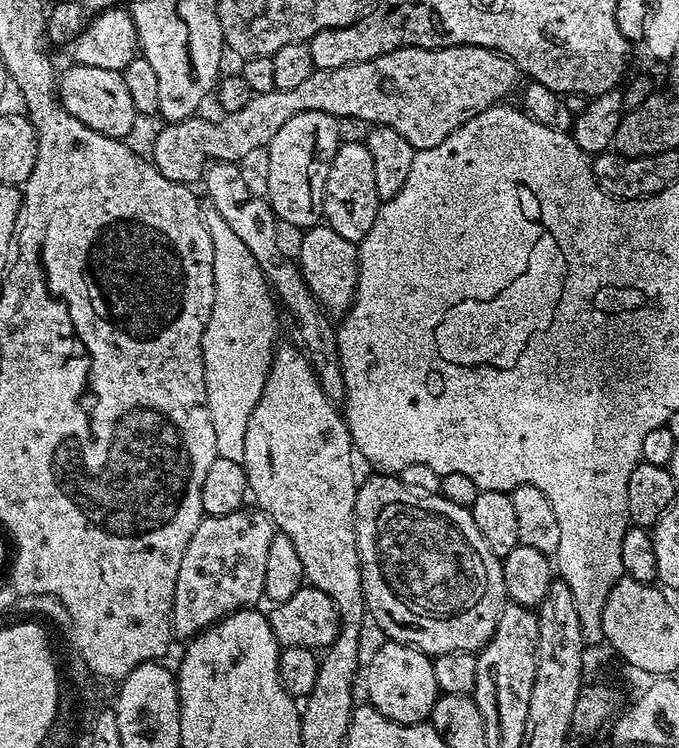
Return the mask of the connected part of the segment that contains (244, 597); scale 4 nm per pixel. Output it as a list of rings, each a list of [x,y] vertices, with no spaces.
[[[241,510],[234,514],[205,516],[200,521],[186,554],[182,554],[182,566],[178,566],[178,582],[174,586],[172,603],[172,635],[177,641],[191,641],[206,628],[220,623],[233,612],[251,609],[259,600],[265,599],[264,582],[266,580],[266,554],[270,551],[270,542],[274,535],[274,525],[268,515],[259,510]]]

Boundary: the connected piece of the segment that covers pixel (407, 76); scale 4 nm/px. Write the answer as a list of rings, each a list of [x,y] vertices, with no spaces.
[[[476,44],[443,45],[430,48],[422,48],[420,45],[405,45],[403,48],[396,48],[394,51],[384,52],[382,55],[375,56],[374,59],[368,59],[366,62],[335,67],[334,70],[326,70],[325,68],[313,69],[310,77],[306,78],[297,89],[284,91],[272,89],[268,92],[255,93],[250,102],[246,102],[246,105],[242,106],[242,109],[227,112],[222,117],[219,117],[220,120],[218,121],[206,120],[202,118],[203,116],[193,116],[184,120],[171,121],[157,134],[152,153],[150,153],[150,158],[164,178],[168,178],[170,181],[176,181],[179,184],[191,185],[194,184],[194,181],[197,183],[203,177],[203,172],[208,162],[237,163],[243,161],[242,158],[248,157],[252,152],[258,149],[260,149],[260,151],[265,149],[269,142],[273,140],[275,134],[278,134],[278,130],[282,128],[286,121],[289,121],[290,118],[296,116],[298,113],[304,112],[320,112],[335,117],[362,118],[362,120],[368,122],[369,125],[397,130],[402,138],[410,142],[412,148],[416,151],[420,151],[433,146],[437,147],[439,143],[446,140],[449,134],[456,130],[458,126],[466,123],[474,114],[481,113],[482,110],[491,108],[495,103],[501,103],[504,99],[507,99],[507,95],[510,92],[519,89],[521,82],[522,73],[517,64],[513,63],[507,56],[501,55],[495,49],[478,47]]]

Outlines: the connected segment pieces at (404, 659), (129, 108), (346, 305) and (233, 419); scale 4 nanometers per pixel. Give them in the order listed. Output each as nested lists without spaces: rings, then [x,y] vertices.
[[[384,642],[368,664],[367,703],[377,708],[387,720],[399,724],[422,724],[431,717],[436,697],[441,695],[434,678],[433,657],[411,644]]]
[[[73,63],[71,67],[65,72],[61,71],[58,76],[60,107],[90,126],[90,130],[98,130],[107,136],[128,138],[136,124],[138,113],[121,73],[77,63]]]
[[[326,222],[303,229],[301,236],[304,237],[300,240],[298,267],[304,275],[306,286],[329,316],[342,318],[352,307],[352,301],[356,299],[356,283],[360,269],[357,245],[351,240],[342,238],[342,234],[338,234],[338,230],[334,230]]]
[[[209,211],[204,221],[214,242],[216,287],[214,306],[207,324],[204,325],[202,338],[208,409],[214,422],[217,456],[243,464],[246,426],[250,422],[250,414],[254,414],[254,406],[258,406],[258,398],[262,398],[274,349],[278,344],[278,304],[270,291],[264,271],[260,269],[254,254],[246,250],[242,238],[238,238],[238,234],[234,234],[234,230],[230,230],[230,226],[226,226],[224,219],[214,211]]]

